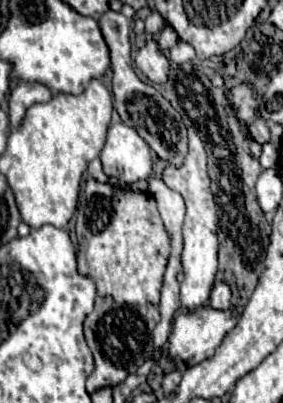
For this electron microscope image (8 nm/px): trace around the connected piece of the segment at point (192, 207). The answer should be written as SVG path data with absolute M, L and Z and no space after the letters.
M188 129L188 157L182 167L166 167L164 169L164 183L178 191L186 203L186 219L182 225L184 237L184 251L182 251L182 271L184 281L180 283L180 301L182 307L188 311L196 311L210 301L210 291L214 285L216 269L218 269L218 204L210 191L210 177L206 173L206 149L194 129Z

